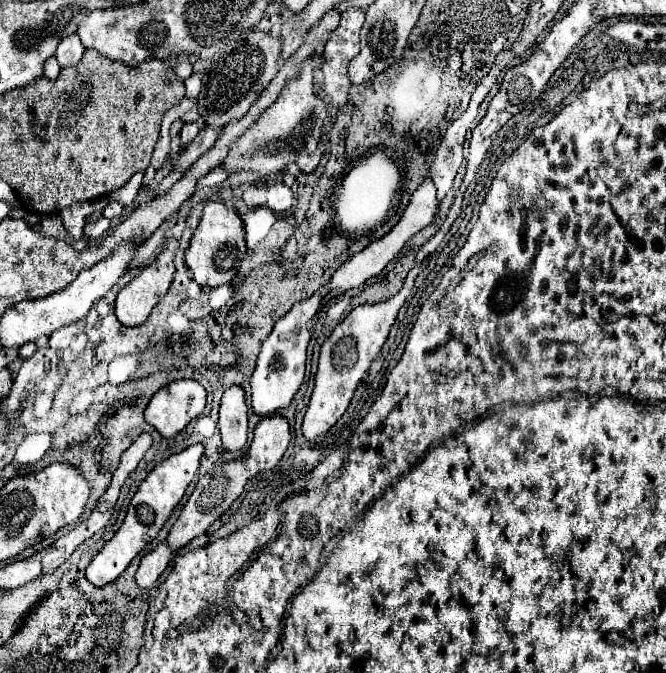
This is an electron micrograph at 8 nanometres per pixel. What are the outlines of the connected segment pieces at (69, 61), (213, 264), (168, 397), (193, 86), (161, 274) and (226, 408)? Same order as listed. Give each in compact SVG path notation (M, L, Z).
M71 34L71 36L65 36L59 46L57 46L57 52L55 52L55 58L57 62L65 68L65 66L77 66L77 62L81 60L83 56L83 44L79 40L77 34Z
M209 202L203 210L203 218L191 238L191 244L185 252L187 266L195 274L195 282L199 286L217 288L221 284L229 284L233 276L239 272L241 260L245 258L245 228L239 214L227 208L221 202Z
M191 378L173 380L157 390L145 408L145 420L169 438L181 432L205 408L207 392Z
M193 72L193 76L185 80L189 98L197 98L199 96L199 92L201 92L201 78L203 78L203 72Z
M169 238L163 244L163 252L157 256L157 260L153 264L149 264L147 268L143 268L143 272L139 276L135 276L119 294L115 300L115 316L119 318L121 324L125 326L139 326L147 320L147 316L151 314L153 306L159 302L161 296L165 296L165 292L169 290L173 276L175 276L175 264L173 264L173 256L177 250L179 242L175 238Z
M229 386L221 400L219 430L227 450L241 450L247 442L247 404L241 386Z

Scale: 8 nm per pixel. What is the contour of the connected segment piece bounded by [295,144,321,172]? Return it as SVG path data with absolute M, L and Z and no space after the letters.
M319 144L319 148L317 148L315 154L301 154L301 158L297 158L295 164L297 164L297 168L301 172L311 172L319 164L319 160L321 160L321 144Z

